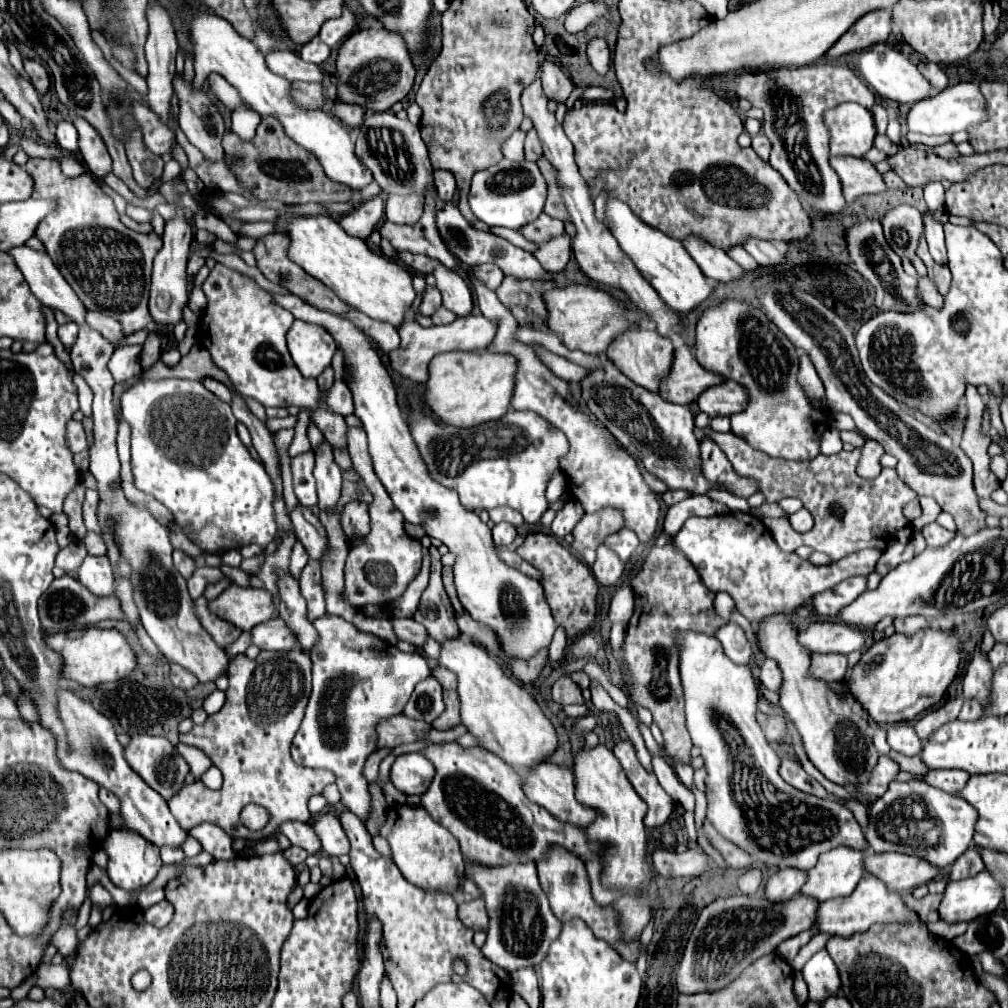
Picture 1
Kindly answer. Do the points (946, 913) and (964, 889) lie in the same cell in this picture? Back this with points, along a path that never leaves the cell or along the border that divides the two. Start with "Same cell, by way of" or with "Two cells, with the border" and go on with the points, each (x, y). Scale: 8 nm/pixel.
Same cell, by way of (967, 903)

